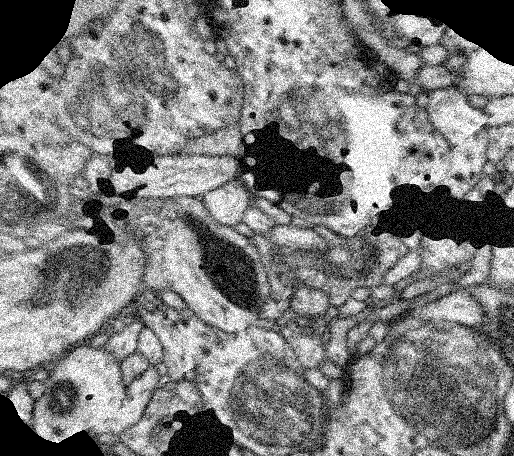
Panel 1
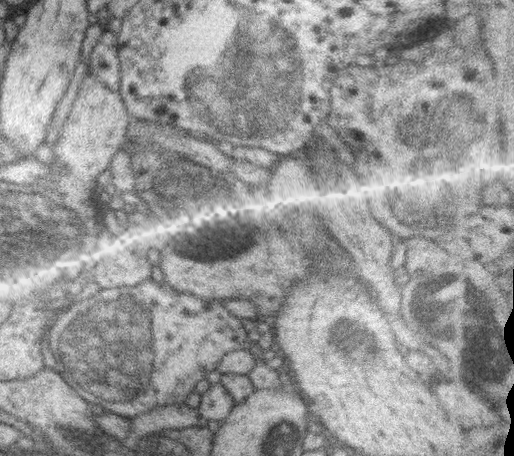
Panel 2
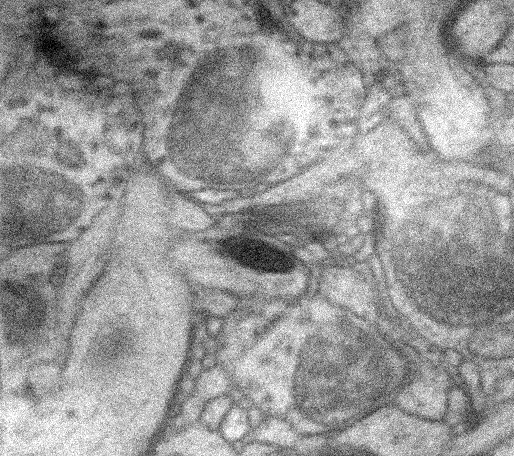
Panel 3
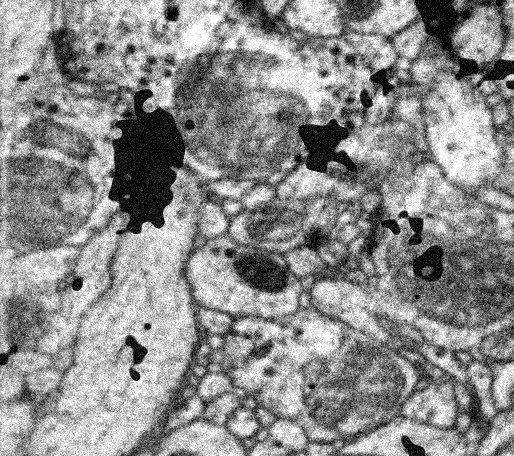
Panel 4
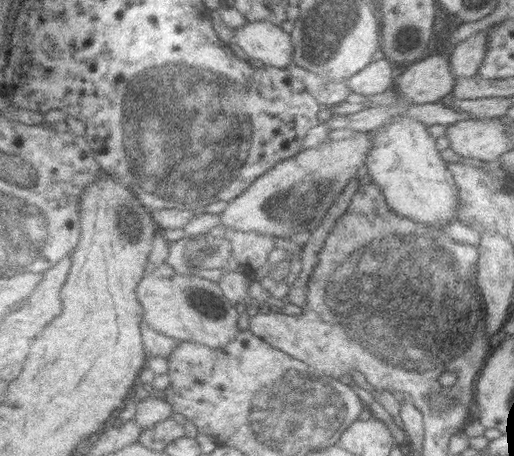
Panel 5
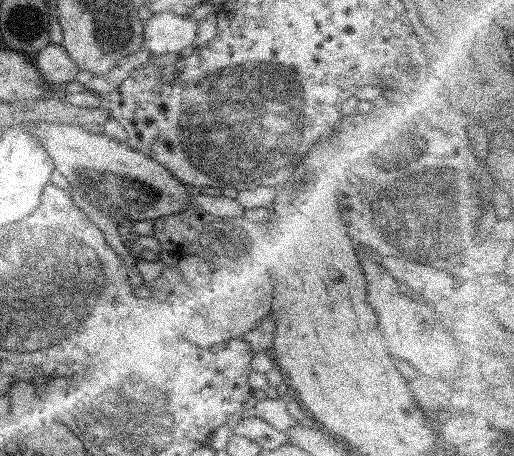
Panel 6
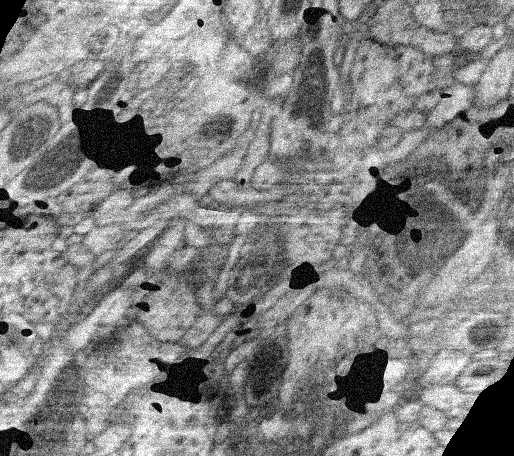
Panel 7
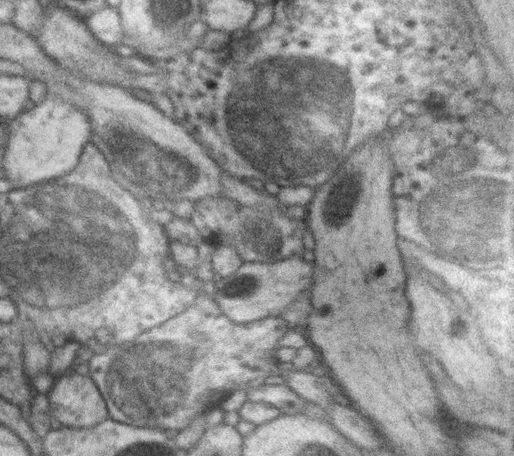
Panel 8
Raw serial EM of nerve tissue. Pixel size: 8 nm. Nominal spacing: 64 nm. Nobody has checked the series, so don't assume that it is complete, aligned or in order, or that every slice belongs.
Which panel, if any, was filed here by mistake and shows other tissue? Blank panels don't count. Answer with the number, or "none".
7

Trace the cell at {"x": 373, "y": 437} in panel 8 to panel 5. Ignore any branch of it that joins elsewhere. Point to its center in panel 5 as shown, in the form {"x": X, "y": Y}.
{"x": 115, "y": 439}

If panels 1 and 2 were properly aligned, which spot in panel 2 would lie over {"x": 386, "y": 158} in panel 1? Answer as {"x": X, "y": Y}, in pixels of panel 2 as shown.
{"x": 189, "y": 38}

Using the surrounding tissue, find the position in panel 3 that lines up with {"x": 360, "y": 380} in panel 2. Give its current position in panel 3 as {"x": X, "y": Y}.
{"x": 103, "y": 405}

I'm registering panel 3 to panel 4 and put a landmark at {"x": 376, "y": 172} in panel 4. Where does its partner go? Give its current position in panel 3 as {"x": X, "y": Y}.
{"x": 370, "y": 174}

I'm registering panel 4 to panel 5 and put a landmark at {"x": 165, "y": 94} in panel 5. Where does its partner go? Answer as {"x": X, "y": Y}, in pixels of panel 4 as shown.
{"x": 216, "y": 76}

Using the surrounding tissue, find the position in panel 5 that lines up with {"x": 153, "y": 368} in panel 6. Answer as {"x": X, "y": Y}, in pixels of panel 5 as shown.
{"x": 266, "y": 366}

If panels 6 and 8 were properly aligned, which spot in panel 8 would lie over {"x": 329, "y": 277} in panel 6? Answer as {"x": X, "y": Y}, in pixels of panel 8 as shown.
{"x": 370, "y": 269}

